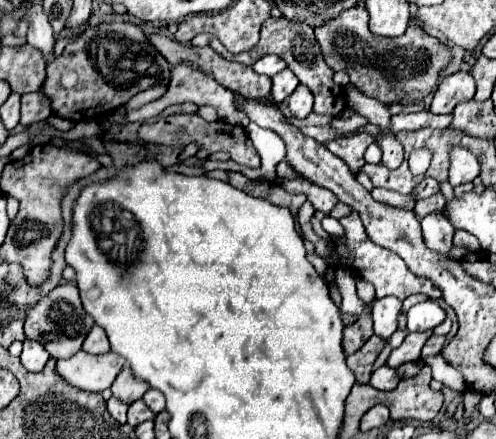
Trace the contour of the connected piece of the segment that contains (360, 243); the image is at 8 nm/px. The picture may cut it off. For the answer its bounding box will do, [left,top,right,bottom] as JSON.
[340,211,442,301]

